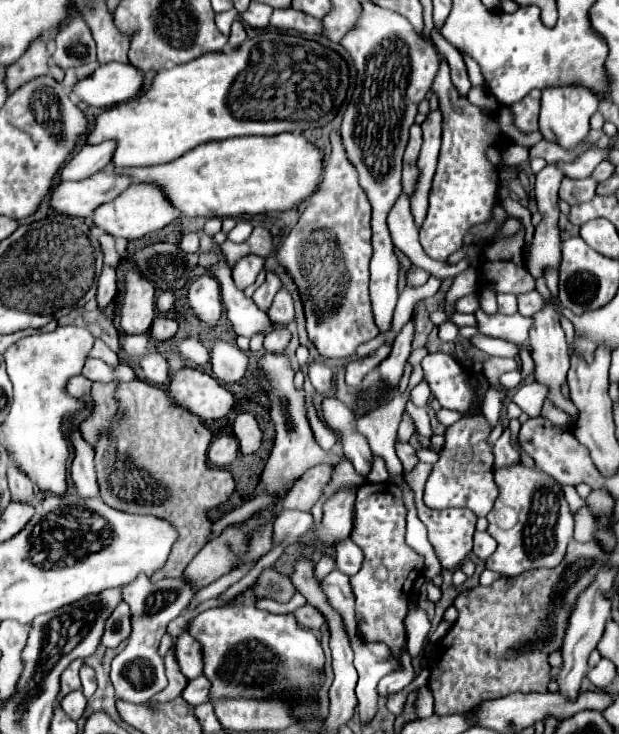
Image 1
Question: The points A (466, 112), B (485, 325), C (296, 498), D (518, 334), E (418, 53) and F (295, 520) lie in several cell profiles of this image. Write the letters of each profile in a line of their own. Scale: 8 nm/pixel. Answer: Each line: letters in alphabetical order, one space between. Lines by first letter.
A
B D
C
E
F

